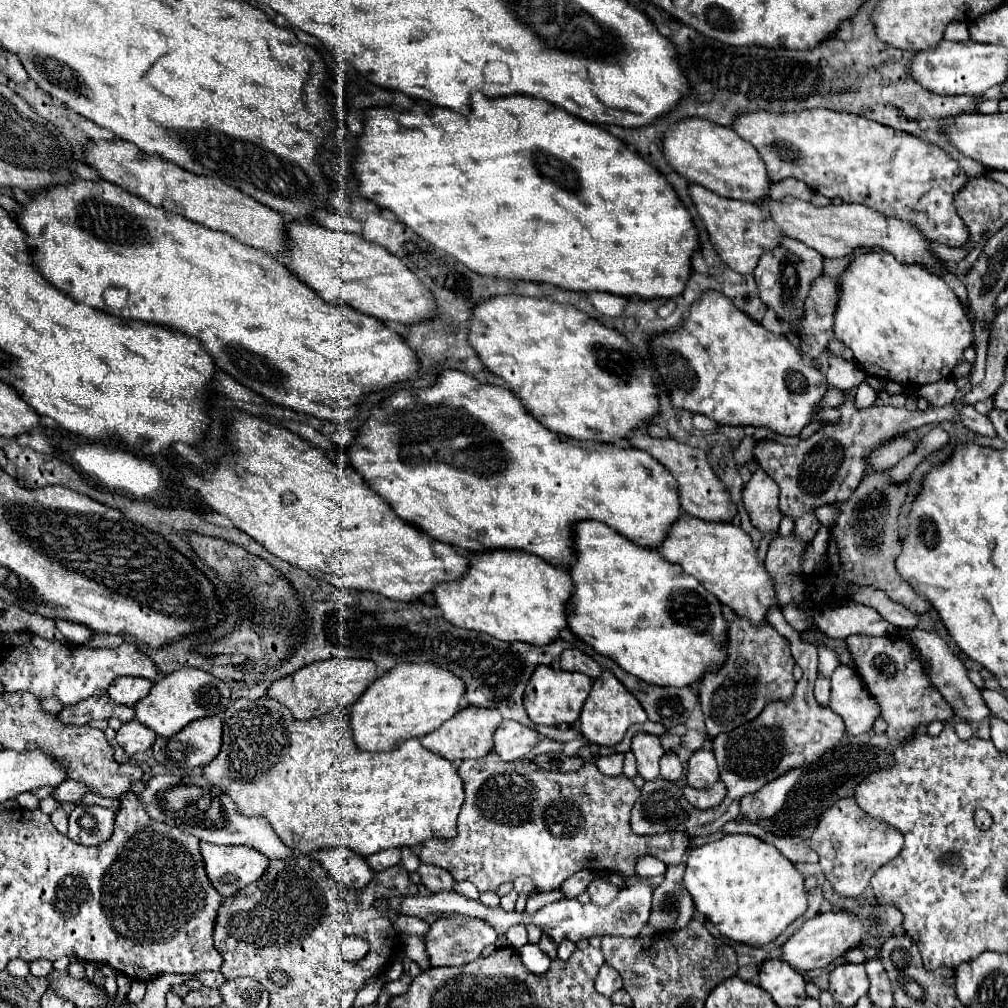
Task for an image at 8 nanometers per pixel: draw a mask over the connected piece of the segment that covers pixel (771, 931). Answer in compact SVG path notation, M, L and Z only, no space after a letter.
M725 835L719 841L693 847L687 853L683 883L699 913L731 941L765 945L781 935L807 909L803 875L771 843L755 835Z

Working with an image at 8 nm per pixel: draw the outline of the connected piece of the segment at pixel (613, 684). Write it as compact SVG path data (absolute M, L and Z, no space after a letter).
M605 669L593 681L591 693L583 705L579 721L581 721L581 733L587 741L591 741L595 745L615 745L625 737L625 733L631 725L645 723L647 715L645 715L645 709L641 707L641 703L637 703L637 699L633 699L633 695L619 683L619 679L609 669Z

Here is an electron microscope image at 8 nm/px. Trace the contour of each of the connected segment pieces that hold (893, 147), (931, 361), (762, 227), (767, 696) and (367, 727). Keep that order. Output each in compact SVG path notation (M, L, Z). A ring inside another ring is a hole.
M805 109L793 113L745 111L733 119L731 129L757 149L771 181L781 181L785 177L801 179L815 193L829 199L841 197L845 203L861 203L893 219L909 221L921 231L921 235L947 247L961 247L967 241L969 231L961 217L953 211L953 195L961 185L967 183L967 175L963 175L957 161L953 161L947 153L931 143L925 143L903 131L895 131L881 123L873 123L861 115L829 109ZM785 151L795 153L795 159L785 159Z
M869 251L855 257L841 273L839 299L833 313L833 333L843 341L857 359L857 365L871 377L921 387L947 379L963 359L963 349L973 343L971 323L965 317L963 305L957 295L943 283L941 277L933 275L927 267L917 263L901 263L887 251Z
M689 185L689 195L697 207L697 213L703 221L703 227L709 233L709 241L721 261L725 261L733 271L737 273L753 273L759 257L777 247L781 243L781 229L771 221L767 211L761 211L757 205L739 201L739 199L727 199L719 197L717 193L701 187L701 185Z
M735 617L729 623L723 649L727 655L725 665L721 665L713 673L705 673L699 687L699 705L709 737L719 735L721 731L731 731L755 719L767 703L789 701L795 691L795 659L791 655L791 643L769 623L757 627L745 617Z
M401 663L379 677L369 691L349 707L349 723L363 751L393 751L411 737L425 737L449 721L465 695L465 683L435 663Z

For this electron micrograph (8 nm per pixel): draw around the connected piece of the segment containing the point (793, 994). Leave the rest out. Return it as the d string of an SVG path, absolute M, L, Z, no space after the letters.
M767 959L759 965L759 985L779 1007L797 1007L805 997L805 979L783 959Z

